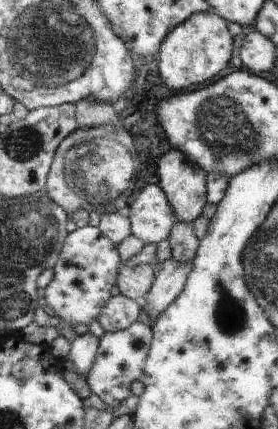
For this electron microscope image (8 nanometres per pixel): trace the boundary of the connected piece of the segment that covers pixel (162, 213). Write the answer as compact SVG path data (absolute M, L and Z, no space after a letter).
M157 185L144 186L128 203L129 230L144 245L167 240L176 220Z

